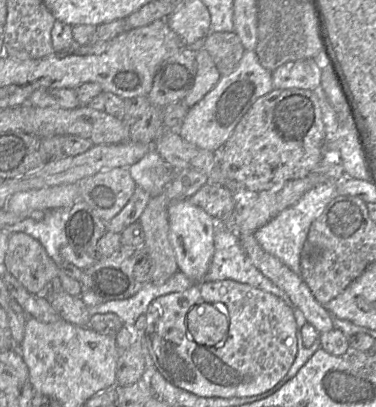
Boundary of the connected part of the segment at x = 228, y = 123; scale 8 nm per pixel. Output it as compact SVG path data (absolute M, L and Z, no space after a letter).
M245 50L236 69L229 75L221 76L216 86L210 90L198 103L189 108L182 126L179 129L179 135L186 142L198 148L212 152L219 152L231 136L239 121L253 105L253 103L258 98L271 92L273 89L272 72L268 71L260 64L255 50Z

